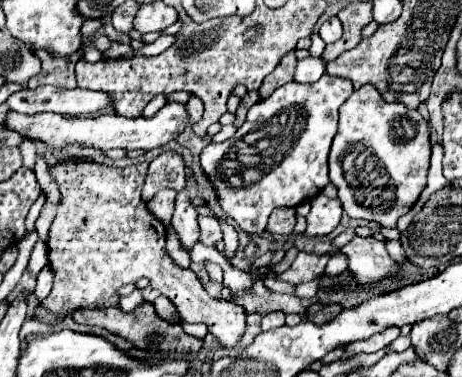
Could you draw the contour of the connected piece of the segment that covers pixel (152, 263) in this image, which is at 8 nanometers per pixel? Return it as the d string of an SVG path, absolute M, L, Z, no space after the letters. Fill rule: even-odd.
M67 162L51 168L61 188L61 204L49 230L49 266L55 274L51 294L41 302L51 312L115 306L117 288L147 278L167 296L183 322L205 322L221 346L235 346L245 332L245 310L229 300L211 298L191 270L183 270L165 252L165 226L141 200L149 164L109 168L93 162Z

